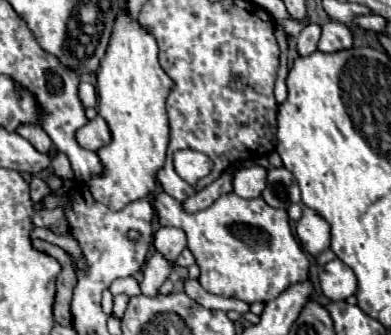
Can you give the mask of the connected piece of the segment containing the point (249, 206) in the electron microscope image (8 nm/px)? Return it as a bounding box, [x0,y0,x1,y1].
[153,192,309,304]

